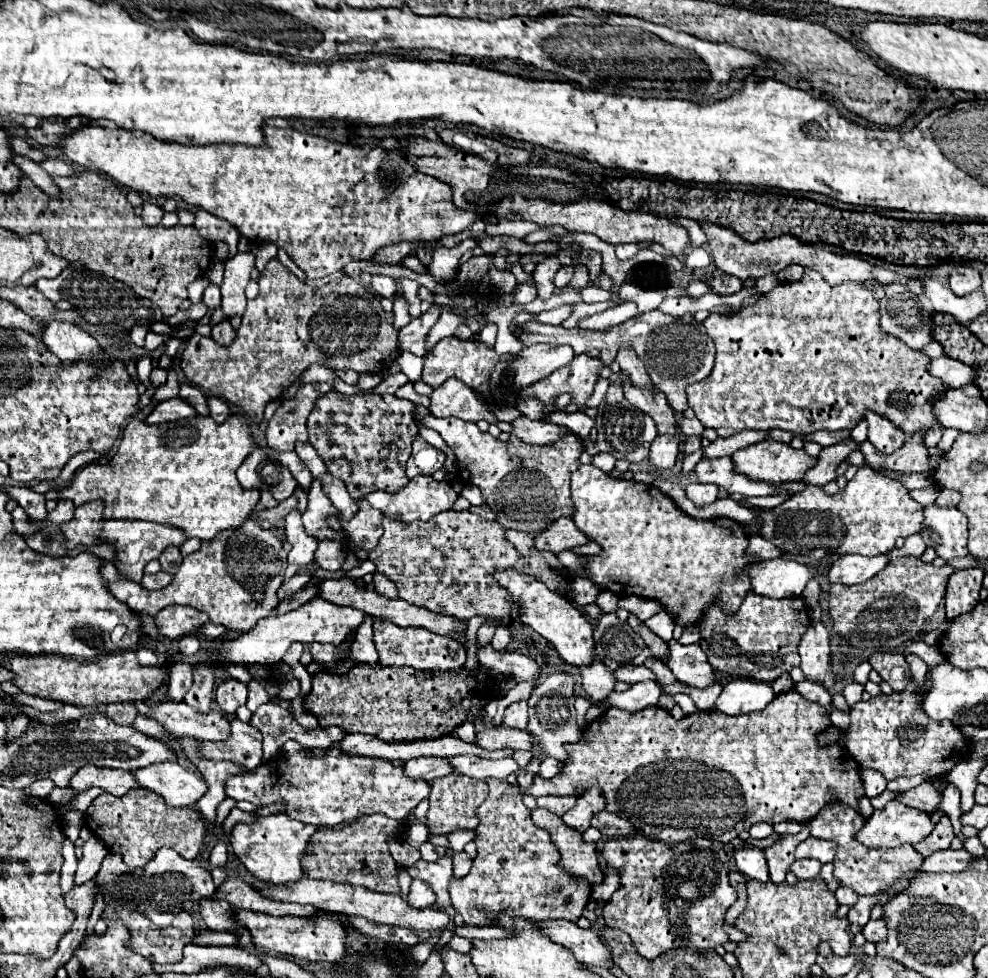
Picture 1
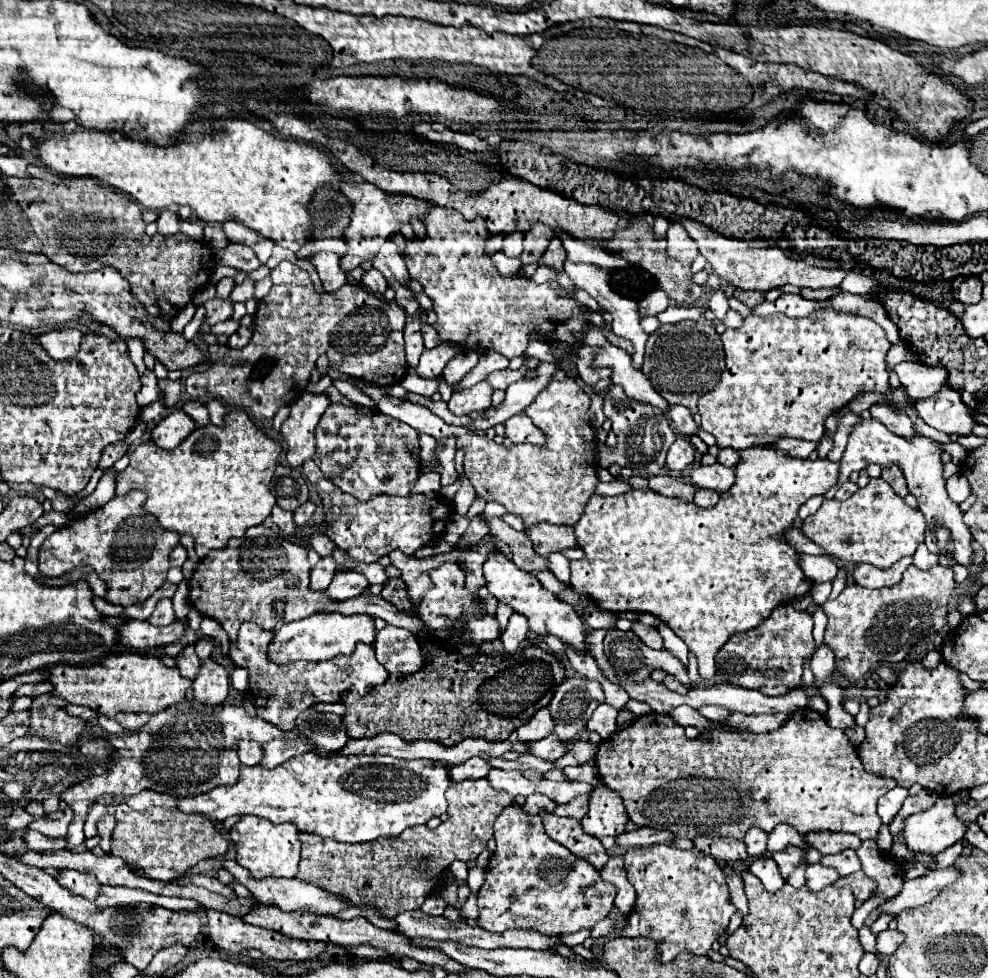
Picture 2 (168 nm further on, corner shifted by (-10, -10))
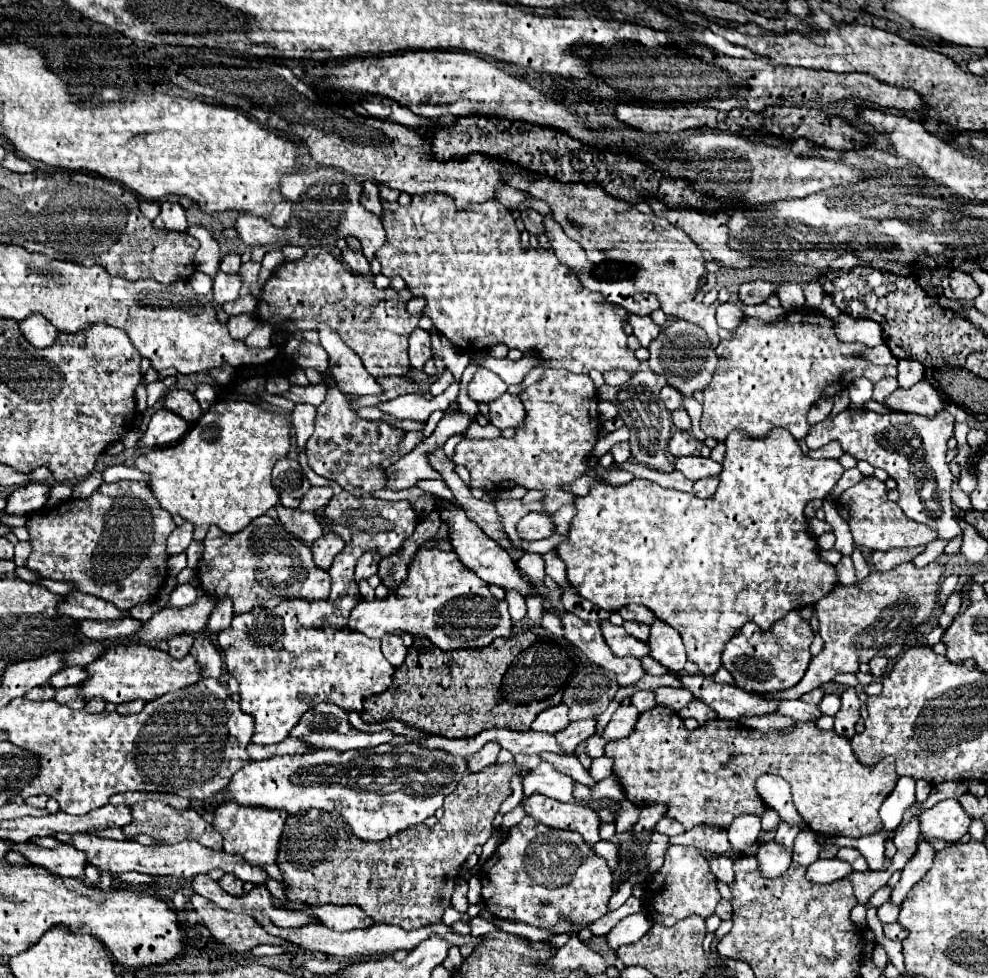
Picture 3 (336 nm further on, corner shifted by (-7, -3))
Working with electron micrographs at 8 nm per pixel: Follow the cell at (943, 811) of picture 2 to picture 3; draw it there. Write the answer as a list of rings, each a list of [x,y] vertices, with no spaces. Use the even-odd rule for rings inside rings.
[[[944,799],[920,815],[920,833],[926,839],[944,839],[948,843],[960,841],[972,823],[972,817],[956,799]]]

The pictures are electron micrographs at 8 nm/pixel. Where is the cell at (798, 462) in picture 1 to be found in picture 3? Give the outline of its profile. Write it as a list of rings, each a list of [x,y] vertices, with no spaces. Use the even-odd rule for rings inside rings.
[[[772,429],[764,439],[756,439],[756,437],[750,437],[748,433],[736,431],[736,433],[730,433],[726,437],[724,445],[726,445],[726,457],[722,461],[720,485],[718,485],[718,489],[716,489],[716,493],[712,497],[698,499],[692,493],[664,489],[664,487],[660,487],[660,485],[656,485],[656,483],[652,483],[648,479],[632,479],[630,483],[624,483],[624,485],[610,485],[610,483],[604,483],[604,481],[596,481],[590,487],[590,493],[586,497],[578,497],[576,499],[578,501],[578,513],[572,519],[568,541],[560,543],[554,549],[556,555],[566,565],[566,577],[568,577],[570,585],[584,599],[588,599],[590,603],[598,605],[604,611],[620,611],[628,603],[640,603],[640,605],[648,607],[660,621],[666,621],[668,625],[672,625],[682,635],[688,659],[694,661],[700,667],[700,673],[706,675],[706,677],[714,675],[722,667],[722,659],[720,657],[722,657],[724,645],[742,629],[744,623],[754,621],[764,631],[768,631],[786,613],[790,613],[794,609],[802,609],[802,607],[808,607],[808,605],[814,605],[822,597],[830,595],[836,589],[836,585],[838,585],[836,567],[830,565],[830,563],[824,563],[820,559],[820,547],[818,547],[816,537],[808,529],[808,519],[804,515],[804,507],[812,499],[826,499],[828,497],[832,487],[838,483],[838,479],[844,473],[842,465],[836,459],[810,459],[810,457],[806,457],[800,451],[796,439],[786,429]]]

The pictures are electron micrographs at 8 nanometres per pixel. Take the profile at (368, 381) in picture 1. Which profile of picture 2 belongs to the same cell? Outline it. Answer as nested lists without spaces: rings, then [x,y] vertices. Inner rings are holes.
[[[303,392],[293,404],[291,414],[281,426],[281,436],[287,444],[287,462],[309,460],[315,454],[315,422],[331,404],[327,394]]]

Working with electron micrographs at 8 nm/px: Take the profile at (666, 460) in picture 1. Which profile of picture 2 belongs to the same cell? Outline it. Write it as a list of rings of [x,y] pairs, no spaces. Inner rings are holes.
[[[677,436],[677,440],[671,444],[669,452],[667,452],[667,468],[671,472],[683,472],[685,468],[689,468],[695,460],[695,448],[693,444],[683,438],[683,436]]]

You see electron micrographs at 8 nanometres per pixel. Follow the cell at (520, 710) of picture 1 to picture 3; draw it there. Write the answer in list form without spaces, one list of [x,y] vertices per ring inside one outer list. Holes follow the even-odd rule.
[[[560,703],[548,711],[542,711],[534,723],[532,723],[532,729],[534,731],[546,731],[546,733],[558,733],[558,731],[564,731],[566,727],[570,725],[570,719],[568,719],[568,705]]]

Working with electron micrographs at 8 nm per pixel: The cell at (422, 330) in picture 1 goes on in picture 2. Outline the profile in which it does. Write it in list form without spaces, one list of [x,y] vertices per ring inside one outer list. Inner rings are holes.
[[[433,208],[427,214],[425,220],[425,228],[427,228],[427,236],[419,242],[409,242],[405,248],[405,264],[407,270],[411,274],[413,280],[417,280],[425,294],[429,298],[433,298],[435,310],[437,310],[437,322],[433,324],[433,328],[437,330],[439,338],[445,342],[457,342],[457,344],[465,344],[469,340],[469,346],[475,346],[481,350],[493,348],[499,354],[507,356],[507,358],[515,358],[515,356],[523,356],[527,342],[529,342],[529,334],[537,332],[539,336],[543,336],[547,342],[553,340],[563,340],[571,346],[579,346],[579,344],[591,344],[591,346],[599,346],[601,352],[599,356],[595,356],[595,364],[599,366],[607,366],[613,370],[613,384],[619,384],[625,394],[629,398],[633,398],[635,402],[641,404],[651,404],[655,408],[659,408],[663,414],[669,412],[669,404],[667,400],[655,392],[655,388],[651,386],[651,382],[647,380],[647,376],[639,370],[635,370],[631,366],[631,356],[627,356],[625,350],[611,346],[607,342],[607,338],[603,336],[603,332],[597,326],[591,326],[591,322],[587,320],[587,316],[581,314],[583,304],[577,302],[571,296],[557,296],[549,284],[533,284],[527,278],[519,278],[519,276],[501,276],[495,268],[495,264],[491,262],[489,256],[485,256],[485,240],[489,238],[487,228],[485,228],[485,220],[483,218],[475,218],[475,220],[465,220],[457,210],[453,208]]]

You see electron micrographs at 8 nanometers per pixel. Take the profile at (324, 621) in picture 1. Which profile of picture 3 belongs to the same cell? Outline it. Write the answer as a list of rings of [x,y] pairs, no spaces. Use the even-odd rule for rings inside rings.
[[[420,547],[406,579],[388,591],[386,599],[374,599],[374,601],[362,601],[356,605],[352,611],[350,619],[358,619],[358,631],[364,633],[366,637],[378,637],[382,639],[384,635],[412,635],[412,637],[426,637],[430,639],[436,647],[442,651],[454,651],[454,649],[478,649],[490,645],[498,637],[510,637],[512,633],[512,619],[508,613],[508,603],[498,601],[488,593],[488,585],[474,577],[470,569],[464,569],[460,565],[458,557],[454,551],[440,551],[440,549],[430,549],[430,547]]]

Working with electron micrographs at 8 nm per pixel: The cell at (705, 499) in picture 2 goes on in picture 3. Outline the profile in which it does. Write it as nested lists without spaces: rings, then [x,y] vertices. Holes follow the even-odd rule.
[[[708,477],[708,479],[700,479],[694,483],[694,495],[700,499],[712,497],[714,491],[718,487],[718,477]]]

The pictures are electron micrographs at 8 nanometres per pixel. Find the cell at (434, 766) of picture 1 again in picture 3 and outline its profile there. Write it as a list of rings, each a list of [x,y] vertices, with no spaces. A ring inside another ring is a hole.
[[[490,741],[488,745],[484,745],[484,749],[480,749],[478,753],[474,753],[474,755],[468,759],[468,769],[474,771],[474,773],[478,773],[478,771],[482,771],[484,767],[494,765],[496,759],[498,759],[500,749],[502,749],[500,745],[496,745],[494,741]]]

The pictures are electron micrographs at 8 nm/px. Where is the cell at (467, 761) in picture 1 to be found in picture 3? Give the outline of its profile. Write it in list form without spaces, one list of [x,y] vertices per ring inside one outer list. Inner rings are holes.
[[[540,763],[528,777],[522,781],[524,795],[542,793],[556,801],[572,801],[574,791],[574,779],[556,771],[550,763]]]

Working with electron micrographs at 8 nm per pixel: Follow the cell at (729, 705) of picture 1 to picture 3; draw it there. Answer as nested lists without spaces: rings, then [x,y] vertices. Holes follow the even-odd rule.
[[[658,687],[654,689],[654,695],[656,695],[658,705],[670,707],[676,713],[694,699],[692,693],[688,693],[688,689],[672,689],[672,687]]]

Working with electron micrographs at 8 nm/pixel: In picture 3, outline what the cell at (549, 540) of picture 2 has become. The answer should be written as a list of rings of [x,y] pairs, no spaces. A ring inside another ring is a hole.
[[[528,513],[526,517],[522,517],[518,521],[516,531],[518,531],[520,539],[524,539],[524,541],[546,539],[546,537],[550,537],[554,533],[554,523],[544,513]]]

